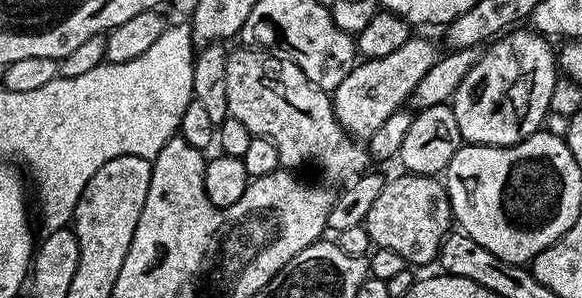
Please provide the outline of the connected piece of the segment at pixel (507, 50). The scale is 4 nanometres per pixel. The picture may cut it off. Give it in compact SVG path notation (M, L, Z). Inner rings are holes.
M513 28L500 35L478 57L471 72L463 76L463 84L452 96L455 120L466 143L510 146L536 134L546 121L551 92L559 77L558 59L554 48L549 47L550 39L532 28L521 29L525 28Z

